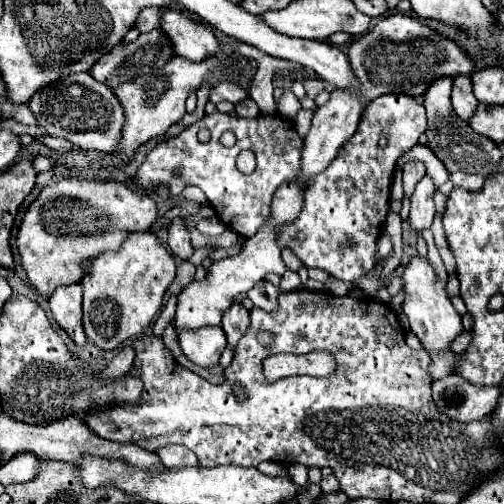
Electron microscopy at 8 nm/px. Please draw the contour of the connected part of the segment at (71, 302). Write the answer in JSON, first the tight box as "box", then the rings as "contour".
{"box":[49,284,87,346],"contour":[[[79,284],[67,288],[61,286],[49,298],[49,308],[53,312],[53,318],[73,338],[77,346],[83,346],[87,342],[81,324],[81,292],[83,290]]]}

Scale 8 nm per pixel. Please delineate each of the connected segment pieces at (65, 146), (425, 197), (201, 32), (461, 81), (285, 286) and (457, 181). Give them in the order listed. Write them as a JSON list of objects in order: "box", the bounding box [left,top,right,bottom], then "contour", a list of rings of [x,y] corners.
[{"box":[36,136,82,150],"contour":[[[45,136],[37,137],[36,140],[52,150],[82,150],[76,146],[73,146],[73,144],[63,138]]]},{"box":[409,178,435,234],"contour":[[[423,178],[413,196],[411,196],[411,212],[409,212],[409,224],[411,228],[421,234],[423,230],[431,228],[431,222],[433,222],[433,214],[435,214],[435,204],[433,204],[433,192],[435,192],[435,186],[431,182],[431,178]]]},{"box":[161,8,221,62],"contour":[[[177,8],[163,12],[161,26],[163,30],[167,30],[167,34],[171,34],[171,40],[175,42],[175,54],[191,62],[203,62],[211,54],[215,56],[217,52],[221,52],[221,44],[213,36],[211,28],[191,22]]]},{"box":[451,76,477,122],"contour":[[[455,76],[453,80],[453,94],[451,94],[451,102],[453,102],[453,110],[459,118],[463,118],[465,122],[471,120],[471,116],[475,114],[477,108],[477,98],[473,96],[471,90],[471,78],[469,76]]]},{"box":[279,270,303,292],"contour":[[[287,270],[287,272],[281,276],[281,284],[279,284],[279,288],[281,288],[283,292],[287,292],[287,290],[295,290],[295,288],[301,288],[301,286],[303,286],[303,284],[301,284],[301,278],[299,278],[297,272]]]},{"box":[451,174,485,192],"contour":[[[453,174],[451,176],[451,182],[455,186],[459,186],[459,188],[469,190],[469,192],[477,192],[483,186],[485,178],[483,176],[477,176],[477,174]]]}]

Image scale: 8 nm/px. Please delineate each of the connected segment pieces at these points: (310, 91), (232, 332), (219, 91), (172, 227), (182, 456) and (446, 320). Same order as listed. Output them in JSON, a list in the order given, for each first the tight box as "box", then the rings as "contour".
[{"box":[303,78,327,100],"contour":[[[307,78],[307,80],[303,82],[303,86],[305,86],[305,90],[307,90],[307,96],[313,98],[313,100],[319,96],[321,90],[327,90],[327,84],[325,84],[323,80],[317,80],[317,78]]]},{"box":[221,302,249,348],"contour":[[[235,302],[235,306],[231,306],[231,310],[227,310],[227,314],[223,314],[223,322],[221,328],[227,334],[227,342],[231,348],[237,346],[237,342],[243,338],[243,334],[249,328],[249,312],[241,302]]]},{"box":[209,80,245,104],"contour":[[[231,80],[219,82],[219,84],[211,86],[211,90],[209,90],[209,100],[215,102],[215,104],[221,102],[221,100],[227,100],[227,102],[237,104],[243,98],[245,98],[245,90],[237,82],[231,82]]]},{"box":[167,218,193,260],"contour":[[[173,218],[169,222],[169,228],[167,228],[167,244],[169,244],[169,250],[179,256],[181,260],[187,260],[191,254],[193,254],[193,246],[191,246],[191,236],[189,236],[189,228],[185,226],[183,222],[185,218]]]},{"box":[157,444,199,466],"contour":[[[175,444],[159,448],[157,456],[165,466],[187,466],[187,464],[189,466],[197,466],[199,464],[195,452],[191,452],[185,446],[175,446]]]},{"box":[403,258,463,352],"contour":[[[413,258],[405,272],[403,272],[403,284],[405,284],[405,304],[403,304],[403,314],[409,320],[411,330],[423,344],[427,352],[443,352],[451,350],[451,344],[455,342],[457,336],[463,334],[463,324],[461,324],[461,314],[453,308],[445,286],[437,278],[435,270],[427,262],[427,258]]]}]

